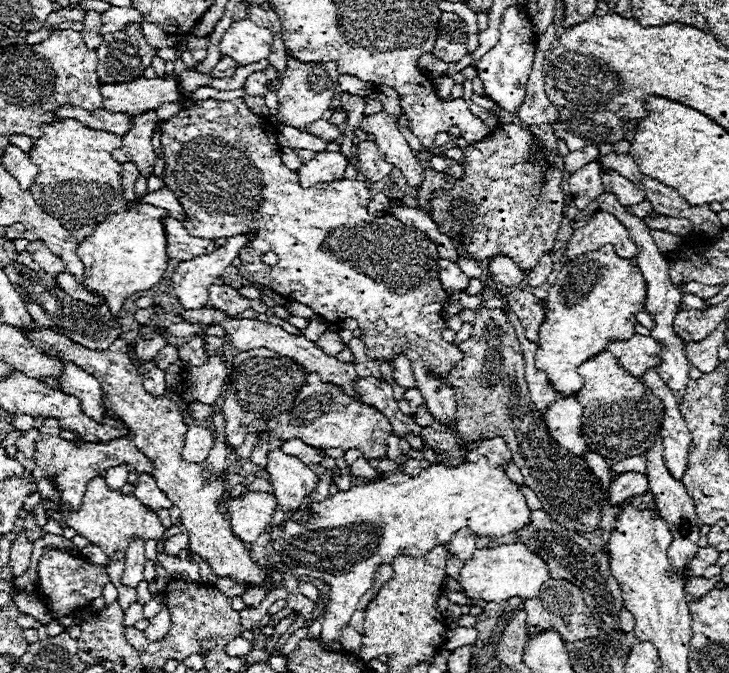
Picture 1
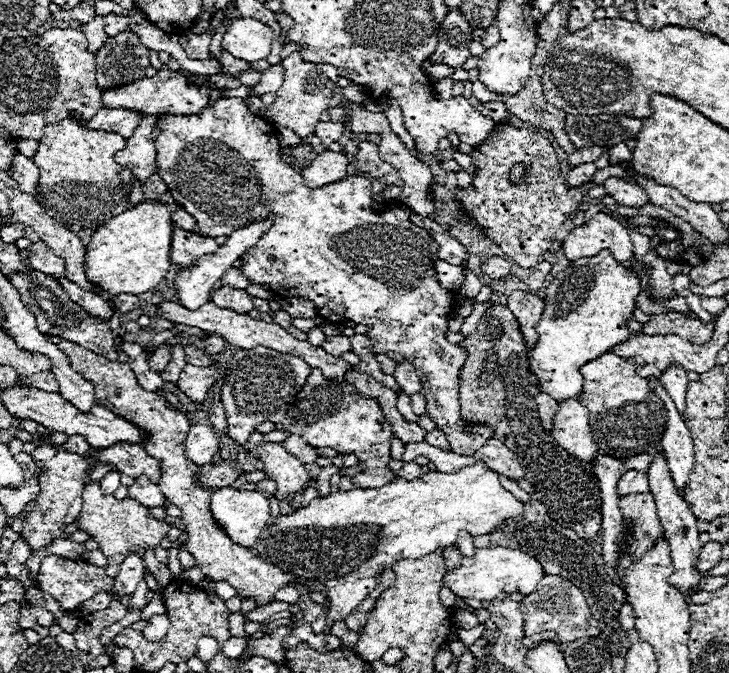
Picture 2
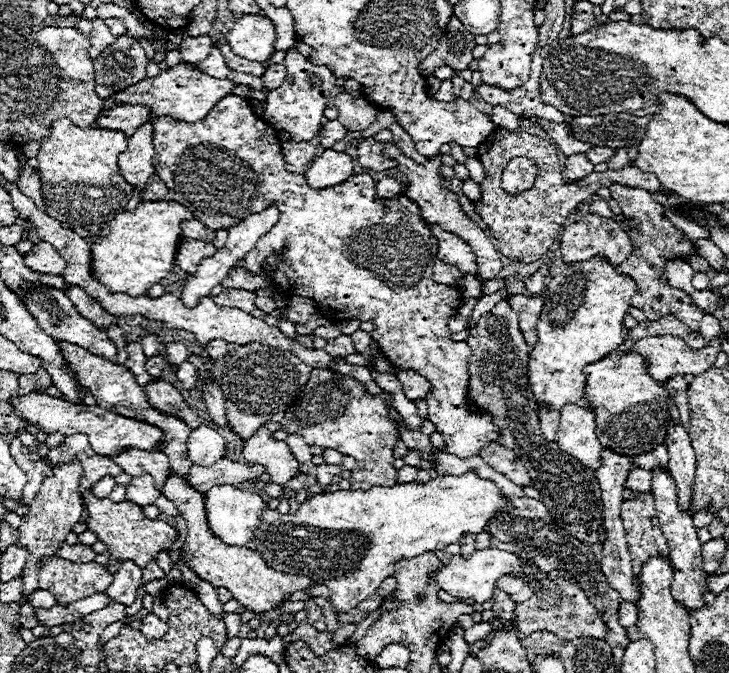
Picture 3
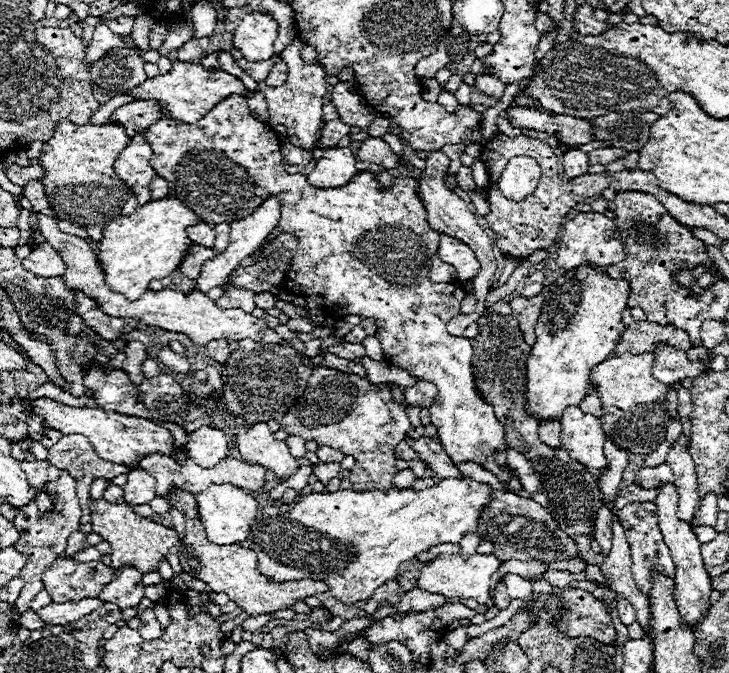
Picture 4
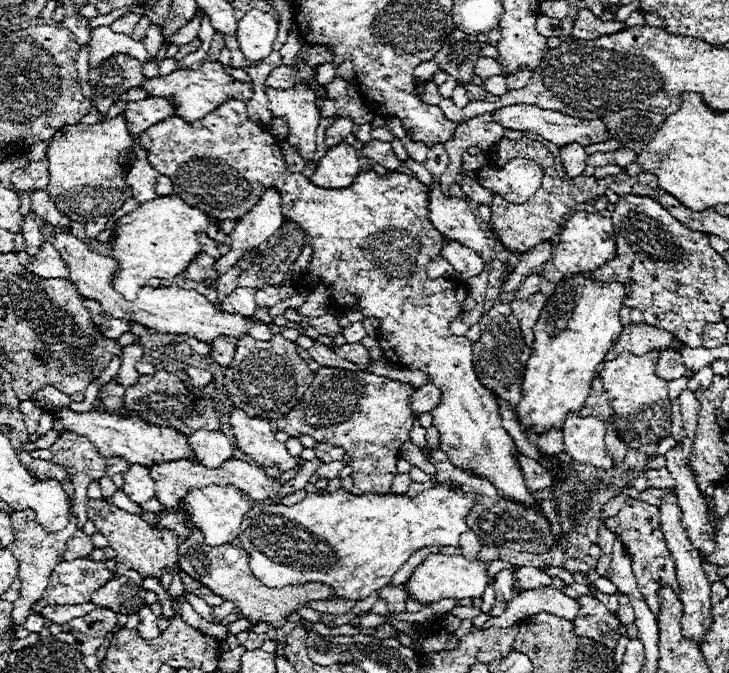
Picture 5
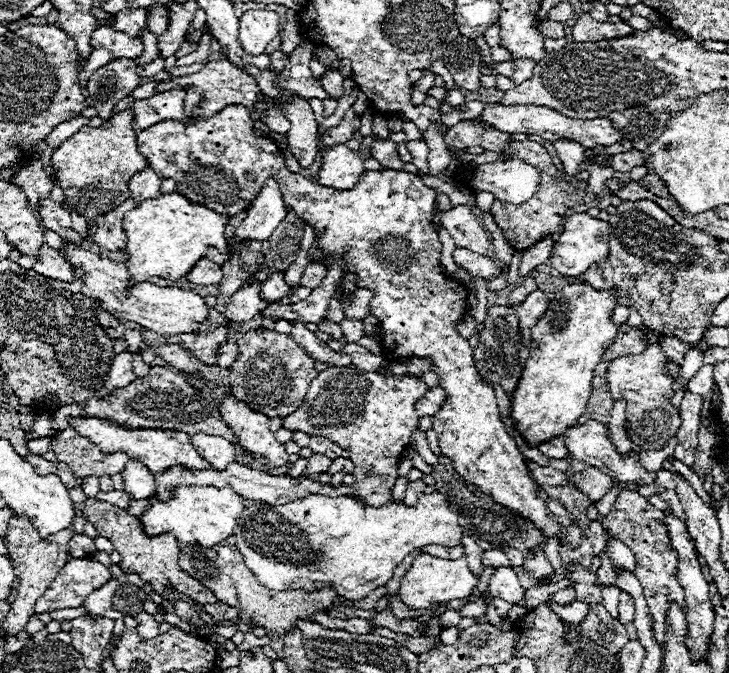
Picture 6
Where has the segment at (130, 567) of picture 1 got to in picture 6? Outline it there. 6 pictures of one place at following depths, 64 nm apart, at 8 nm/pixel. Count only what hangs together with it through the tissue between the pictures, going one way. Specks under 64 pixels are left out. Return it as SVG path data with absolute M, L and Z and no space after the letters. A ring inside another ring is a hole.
M126 572L120 578L112 578L106 586L94 590L82 606L86 608L88 616L102 616L102 618L136 618L142 612L142 604L146 600L144 582L134 572Z

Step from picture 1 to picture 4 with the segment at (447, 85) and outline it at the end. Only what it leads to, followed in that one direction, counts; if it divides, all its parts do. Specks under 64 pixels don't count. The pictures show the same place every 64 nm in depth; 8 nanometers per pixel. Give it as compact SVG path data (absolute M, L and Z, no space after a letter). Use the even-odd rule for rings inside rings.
M446 90L440 92L440 96L438 96L438 104L444 106L446 112L450 112L450 114L454 114L454 112L458 110L458 102L456 102L454 94L450 94L450 92L446 92Z

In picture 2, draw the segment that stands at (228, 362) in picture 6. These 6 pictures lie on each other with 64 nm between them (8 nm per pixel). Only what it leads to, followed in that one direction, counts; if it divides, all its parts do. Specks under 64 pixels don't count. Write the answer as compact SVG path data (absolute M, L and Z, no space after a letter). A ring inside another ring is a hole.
M214 336L214 338L206 338L206 340L204 340L204 350L206 350L208 354L222 354L224 348L226 348L226 340L224 340L224 338Z

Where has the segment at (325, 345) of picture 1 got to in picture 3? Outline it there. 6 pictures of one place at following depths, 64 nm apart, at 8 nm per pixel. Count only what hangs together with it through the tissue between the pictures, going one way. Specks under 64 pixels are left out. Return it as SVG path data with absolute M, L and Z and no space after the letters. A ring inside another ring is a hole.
M344 334L338 336L338 338L334 338L334 340L330 340L330 342L324 346L324 350L326 350L330 356L338 356L338 358L346 358L346 356L350 356L350 354L356 354L350 336L344 336Z

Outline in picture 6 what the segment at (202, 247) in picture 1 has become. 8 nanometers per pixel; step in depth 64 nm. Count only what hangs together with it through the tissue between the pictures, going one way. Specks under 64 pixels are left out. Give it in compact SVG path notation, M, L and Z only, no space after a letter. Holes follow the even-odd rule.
M202 258L202 262L198 262L198 266L194 266L194 270L190 270L190 274L186 278L188 278L188 282L194 282L194 284L218 286L222 280L222 270L212 260Z

